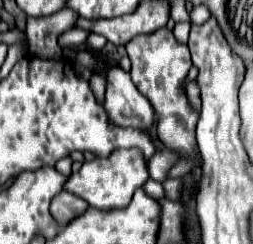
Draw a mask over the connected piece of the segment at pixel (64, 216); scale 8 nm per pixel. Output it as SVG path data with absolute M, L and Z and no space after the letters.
M61 191L51 201L51 215L59 223L59 227L65 227L65 223L69 223L77 215L81 215L87 207L89 205L83 203L83 199L79 199L77 195L71 195L67 191Z

